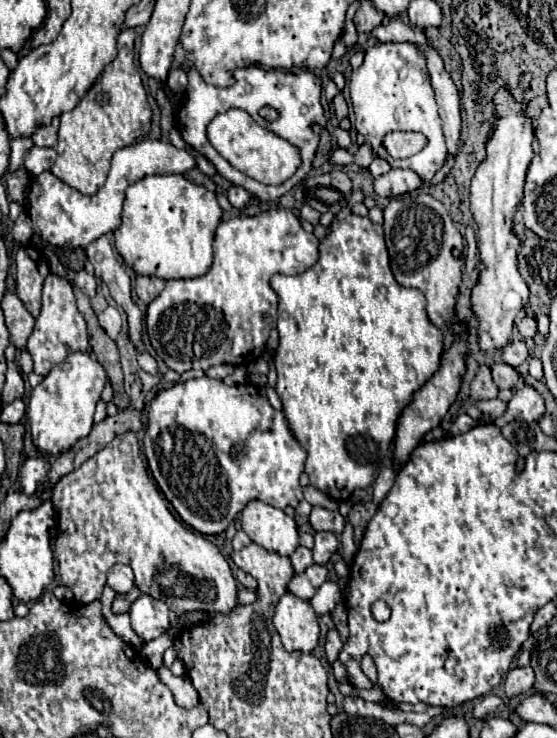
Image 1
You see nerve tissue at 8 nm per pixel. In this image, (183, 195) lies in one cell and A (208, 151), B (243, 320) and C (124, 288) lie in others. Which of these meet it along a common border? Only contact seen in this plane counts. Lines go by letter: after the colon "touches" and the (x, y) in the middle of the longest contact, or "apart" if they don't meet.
A: apart
B: touches (212, 260)
C: touches (120, 259)

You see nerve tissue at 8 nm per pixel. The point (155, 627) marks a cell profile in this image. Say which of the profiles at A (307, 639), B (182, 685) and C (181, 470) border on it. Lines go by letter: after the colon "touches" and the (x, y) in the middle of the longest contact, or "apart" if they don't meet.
A: apart
B: apart
C: apart

